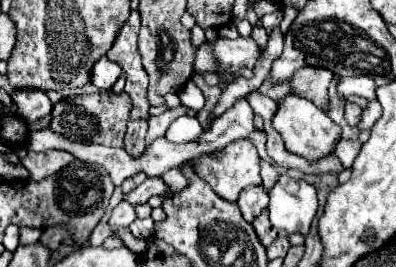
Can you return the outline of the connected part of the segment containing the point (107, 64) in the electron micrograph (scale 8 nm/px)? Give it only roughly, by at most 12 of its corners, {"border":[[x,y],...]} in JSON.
{"border":[[103,56],[91,70],[99,90],[111,90],[121,68]]}

